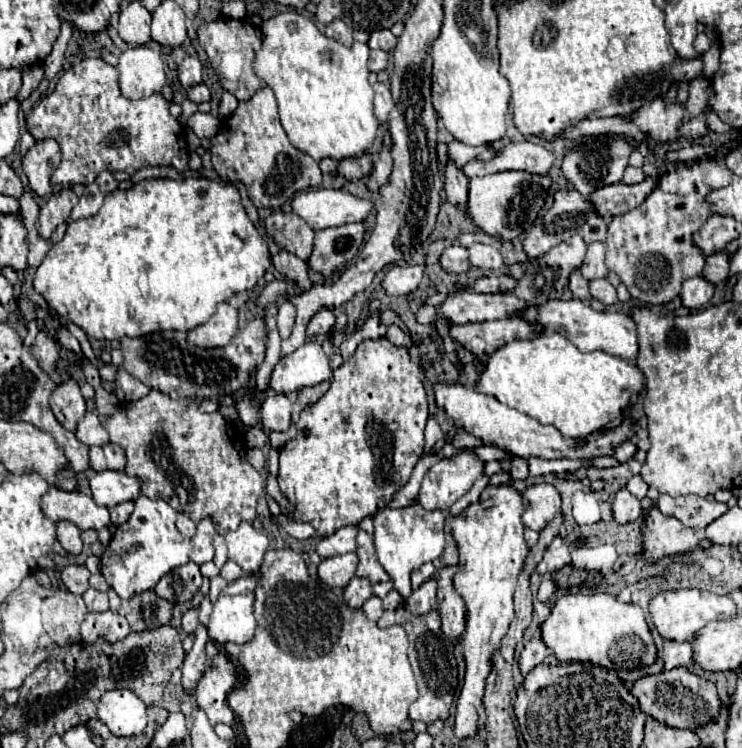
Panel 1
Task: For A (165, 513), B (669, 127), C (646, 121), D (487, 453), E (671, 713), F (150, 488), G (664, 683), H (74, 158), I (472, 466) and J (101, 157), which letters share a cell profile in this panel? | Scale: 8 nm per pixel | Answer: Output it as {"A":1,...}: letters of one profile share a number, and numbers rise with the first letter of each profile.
{"A":1,"B":2,"C":2,"D":3,"E":4,"F":5,"G":4,"H":6,"I":7,"J":6}

